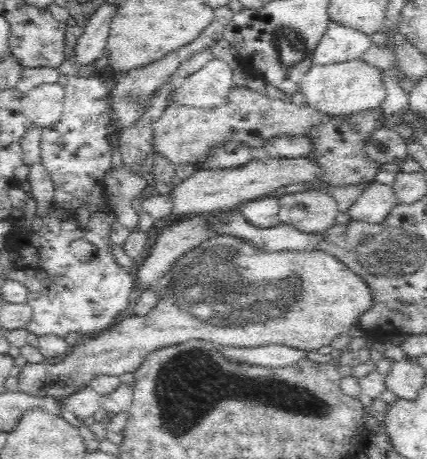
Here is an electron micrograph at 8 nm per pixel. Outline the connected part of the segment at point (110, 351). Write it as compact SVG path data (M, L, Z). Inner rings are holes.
M215 236L209 240L201 243L196 249L189 251L189 254L182 255L182 257L171 267L168 275L164 277L164 283L167 279L171 279L169 283L173 283L173 287L169 287L169 291L165 289L165 294L159 299L159 303L151 309L146 316L140 317L139 315L128 316L113 323L106 330L100 331L95 335L81 338L77 344L69 350L64 357L59 360L45 360L40 363L28 363L24 365L21 373L18 376L19 386L18 390L22 393L29 395L36 395L37 397L53 397L58 401L62 401L65 397L77 394L79 391L85 390L91 386L91 383L101 375L111 375L120 377L120 375L137 372L141 368L143 359L147 357L152 350L161 349L161 347L173 347L179 343L185 343L191 339L204 339L205 341L217 344L222 347L263 347L270 346L273 343L283 343L283 345L297 348L300 350L318 350L323 345L332 345L333 339L337 339L341 333L350 331L359 319L373 308L374 296L369 290L368 284L359 276L356 275L345 263L342 263L337 257L326 253L321 250L314 251L290 251L282 250L277 252L265 252L261 248L255 248L253 244L245 242L239 237L229 236Z

